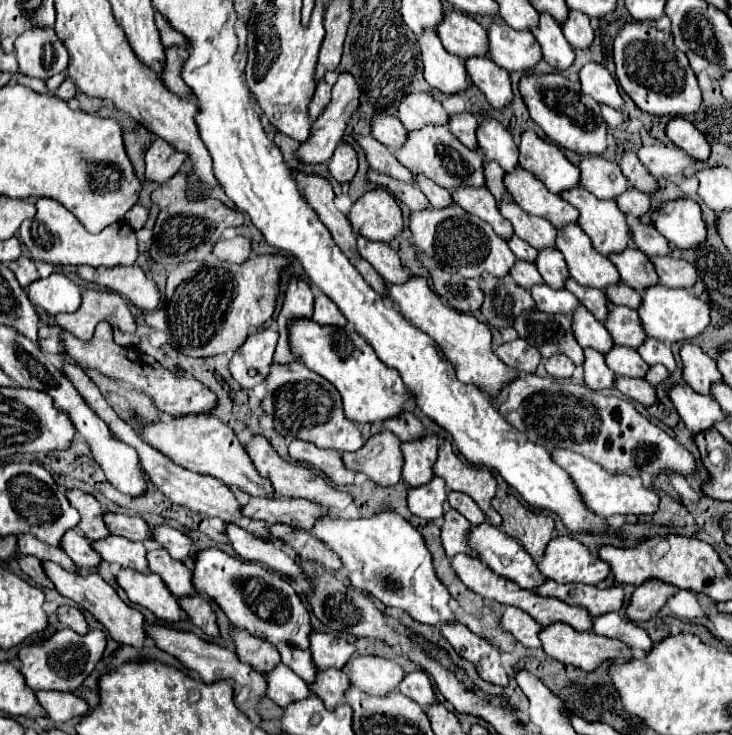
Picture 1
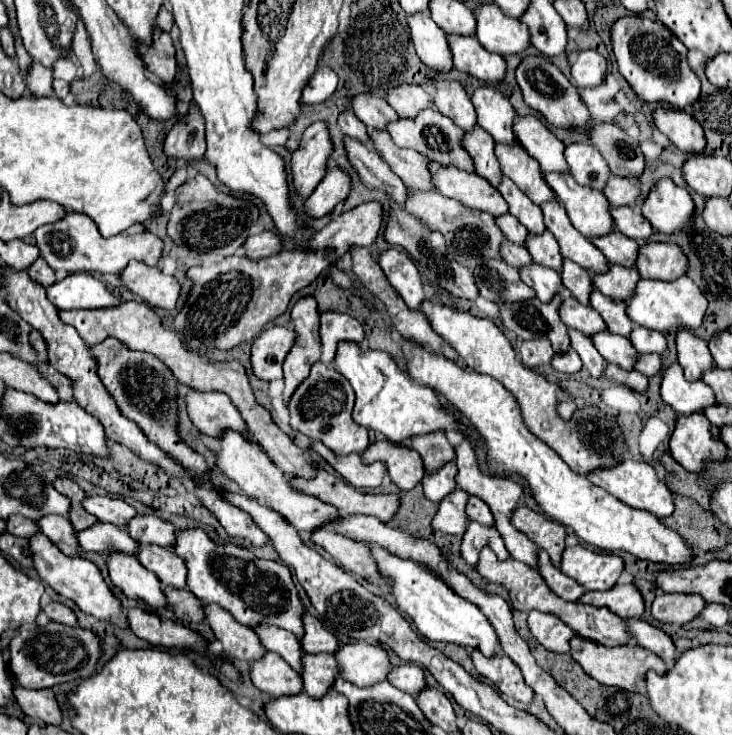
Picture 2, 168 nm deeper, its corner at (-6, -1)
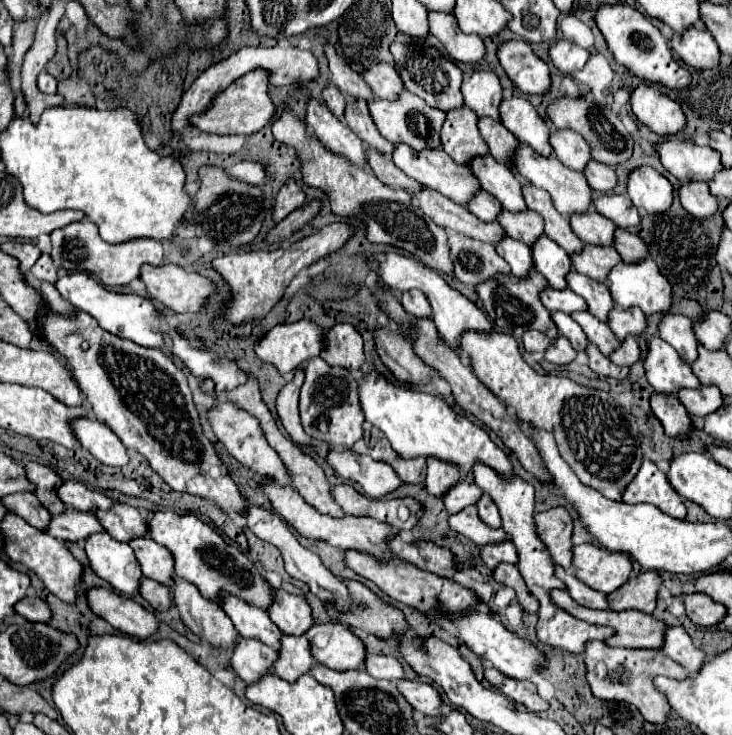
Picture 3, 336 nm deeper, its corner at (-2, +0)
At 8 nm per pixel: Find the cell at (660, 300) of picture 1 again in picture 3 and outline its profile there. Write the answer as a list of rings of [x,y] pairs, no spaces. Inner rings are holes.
[[[646,259],[642,263],[636,265],[628,265],[628,263],[620,263],[616,265],[610,275],[608,275],[608,289],[612,293],[612,299],[618,307],[622,309],[632,309],[632,307],[640,307],[642,313],[646,317],[654,315],[654,313],[668,313],[670,307],[674,305],[674,297],[672,297],[672,285],[670,281],[662,275],[660,267],[652,261]]]

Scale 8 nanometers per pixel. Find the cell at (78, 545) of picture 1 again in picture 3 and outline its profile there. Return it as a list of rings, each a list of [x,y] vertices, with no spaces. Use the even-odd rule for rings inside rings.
[[[16,493],[12,497],[4,497],[2,503],[8,505],[8,511],[14,511],[18,517],[22,517],[32,527],[36,527],[40,531],[48,531],[52,515],[38,501],[38,497],[34,493]]]

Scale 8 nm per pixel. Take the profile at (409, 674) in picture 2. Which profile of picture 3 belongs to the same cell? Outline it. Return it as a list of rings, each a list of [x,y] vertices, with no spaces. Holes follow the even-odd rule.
[[[370,653],[366,657],[366,671],[376,677],[376,679],[386,679],[386,681],[398,681],[404,679],[404,667],[398,659],[386,657],[386,655],[374,655]]]

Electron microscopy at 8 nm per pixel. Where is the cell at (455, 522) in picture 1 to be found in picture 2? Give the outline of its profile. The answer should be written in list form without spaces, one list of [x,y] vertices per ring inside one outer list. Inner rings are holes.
[[[470,522],[468,530],[462,538],[462,556],[464,556],[464,560],[474,566],[478,562],[480,550],[484,546],[490,546],[500,560],[510,558],[510,552],[506,550],[506,546],[500,538],[500,532],[494,526],[482,526],[482,524]]]

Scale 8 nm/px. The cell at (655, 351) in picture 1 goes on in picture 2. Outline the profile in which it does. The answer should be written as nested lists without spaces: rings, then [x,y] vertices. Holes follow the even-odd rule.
[[[634,326],[632,328],[632,336],[628,336],[628,340],[632,342],[632,346],[640,352],[640,354],[662,354],[666,350],[666,338],[664,334],[656,334],[652,330],[644,330],[644,326]]]

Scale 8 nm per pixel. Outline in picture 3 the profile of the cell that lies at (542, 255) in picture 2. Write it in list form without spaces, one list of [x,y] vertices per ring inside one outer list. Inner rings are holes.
[[[504,209],[504,213],[500,215],[498,223],[506,229],[506,233],[512,239],[524,241],[528,247],[532,247],[544,235],[544,221],[534,211],[528,211],[528,213],[508,213]]]

